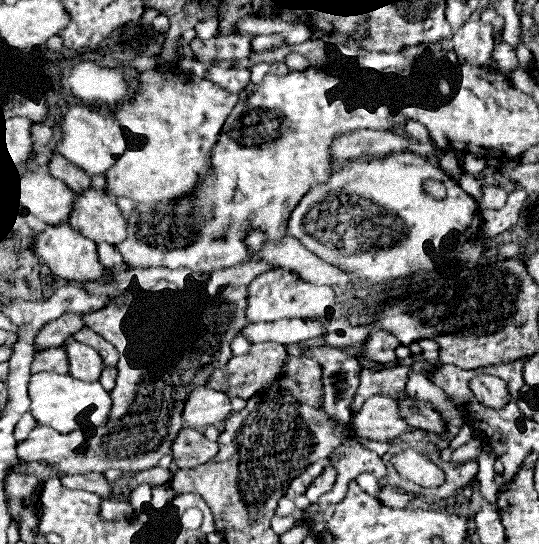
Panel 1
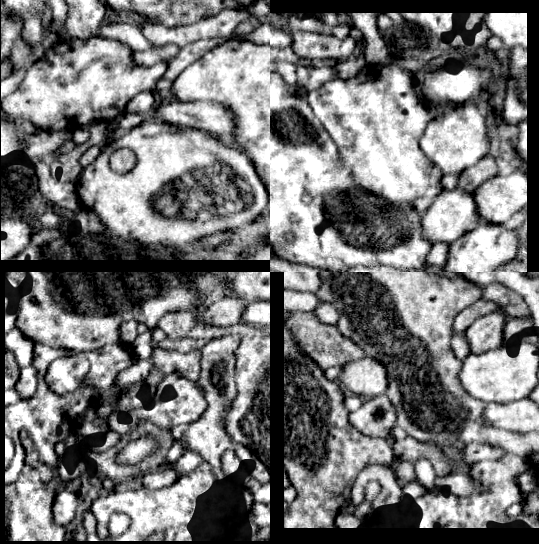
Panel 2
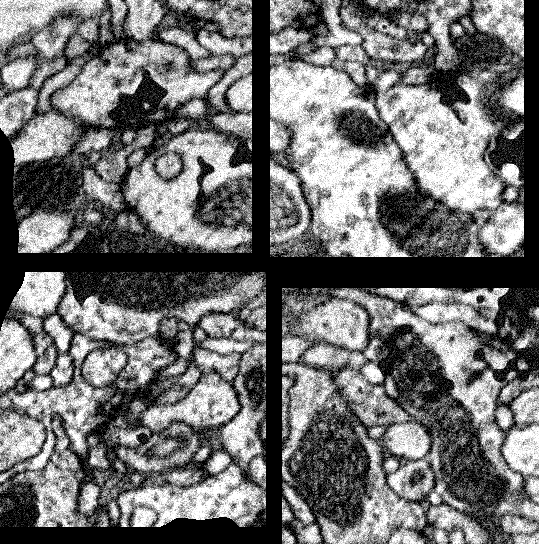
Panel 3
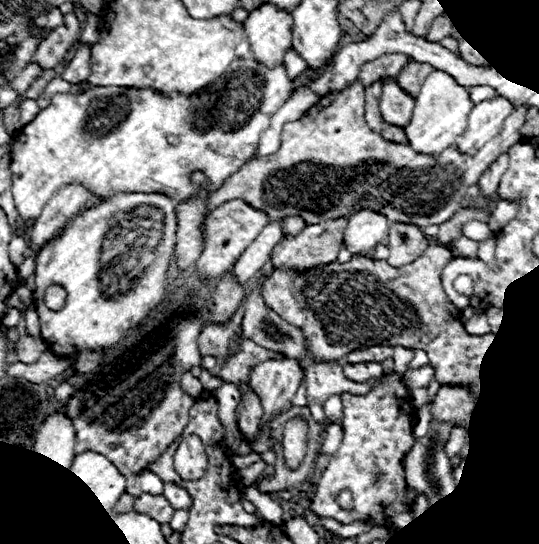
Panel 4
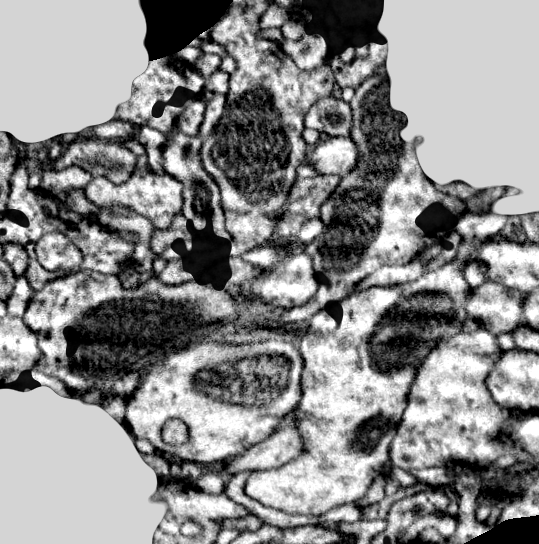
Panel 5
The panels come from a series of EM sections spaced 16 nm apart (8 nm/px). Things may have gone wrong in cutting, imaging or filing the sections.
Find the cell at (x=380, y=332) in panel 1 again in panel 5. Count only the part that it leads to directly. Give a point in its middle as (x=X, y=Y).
(x=260, y=135)

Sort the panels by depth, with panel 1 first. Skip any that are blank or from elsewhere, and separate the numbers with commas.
1, 4, 2, 3, 5

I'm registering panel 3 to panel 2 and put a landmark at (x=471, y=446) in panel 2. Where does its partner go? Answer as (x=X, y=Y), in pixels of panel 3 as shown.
(x=505, y=519)

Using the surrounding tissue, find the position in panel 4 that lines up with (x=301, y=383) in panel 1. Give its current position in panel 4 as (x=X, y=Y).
(x=290, y=297)

